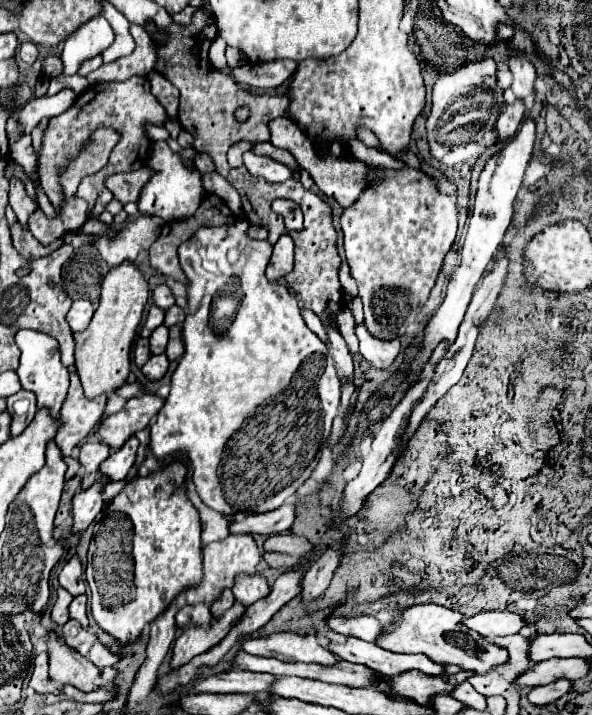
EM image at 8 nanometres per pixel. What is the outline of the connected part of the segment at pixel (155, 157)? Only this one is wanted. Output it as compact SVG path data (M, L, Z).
M153 142L153 154L149 154L147 166L153 168L153 178L143 186L141 198L137 200L137 208L141 214L159 216L165 222L181 220L195 214L202 201L204 188L201 173L195 168L189 168L179 152L173 152L167 142Z

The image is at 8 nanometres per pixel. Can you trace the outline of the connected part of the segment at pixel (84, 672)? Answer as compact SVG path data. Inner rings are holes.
M55 630L47 632L47 654L49 654L49 676L57 684L71 684L83 692L91 692L99 680L99 668L87 658L77 654L77 650L65 646Z

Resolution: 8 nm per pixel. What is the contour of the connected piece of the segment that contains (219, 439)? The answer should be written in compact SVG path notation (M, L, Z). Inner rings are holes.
M238 216L233 224L227 224L227 226L201 226L193 234L191 240L187 240L187 242L183 242L179 246L179 264L181 264L181 270L185 272L185 278L187 278L185 286L187 286L187 304L189 304L185 322L181 324L181 336L183 336L185 352L183 352L183 356L181 356L181 360L179 360L179 364L177 364L173 376L171 376L171 392L165 398L163 408L159 410L159 414L155 418L155 424L151 426L151 450L153 450L153 456L157 456L159 460L167 460L167 458L185 454L189 458L189 462L193 464L193 484L197 488L199 498L209 508L221 512L223 516L235 516L239 512L257 512L257 514L261 514L265 510L275 510L289 496L293 496L297 492L297 488L311 476L311 472L317 466L321 446L327 442L333 418L337 416L339 396L341 396L341 382L339 382L339 376L335 372L333 358L329 354L327 344L305 326L305 320L301 318L301 312L299 312L299 306L297 306L297 298L293 298L289 294L287 287L277 282L272 283L265 278L265 266L267 266L267 262L271 258L273 246L267 240L249 238L247 230L249 230L249 221L243 216ZM211 242L215 242L215 248L217 248L217 274L207 272L203 268L203 262L201 262L201 256L199 256L199 248L203 244L211 244ZM231 278L239 280L239 298L241 298L241 302L239 302L239 308L237 308L235 318L229 324L229 328L225 332L217 332L211 326L211 320L209 320L209 316L211 316L211 300L231 282Z

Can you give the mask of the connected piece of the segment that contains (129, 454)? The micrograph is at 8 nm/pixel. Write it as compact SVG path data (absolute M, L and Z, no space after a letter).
M131 436L123 448L119 448L117 452L111 452L111 456L101 462L99 466L99 476L107 478L107 484L113 484L117 480L125 480L129 474L129 468L135 462L135 454L137 454L137 438Z

